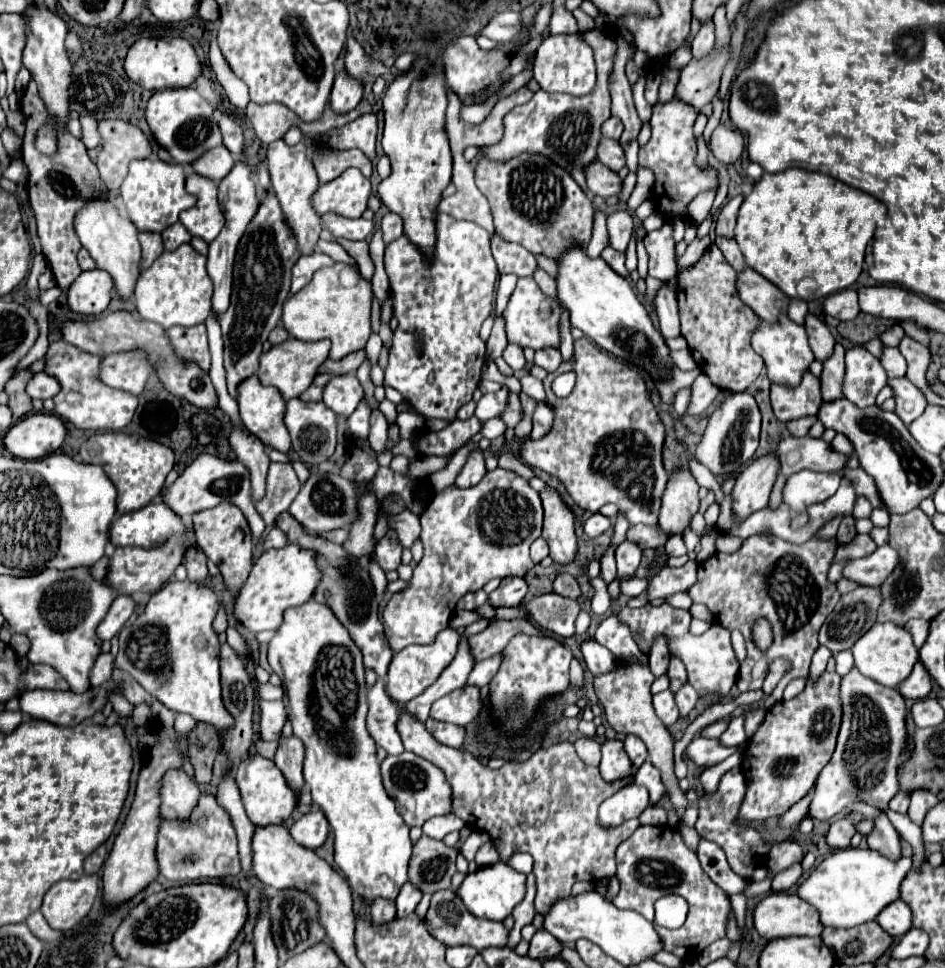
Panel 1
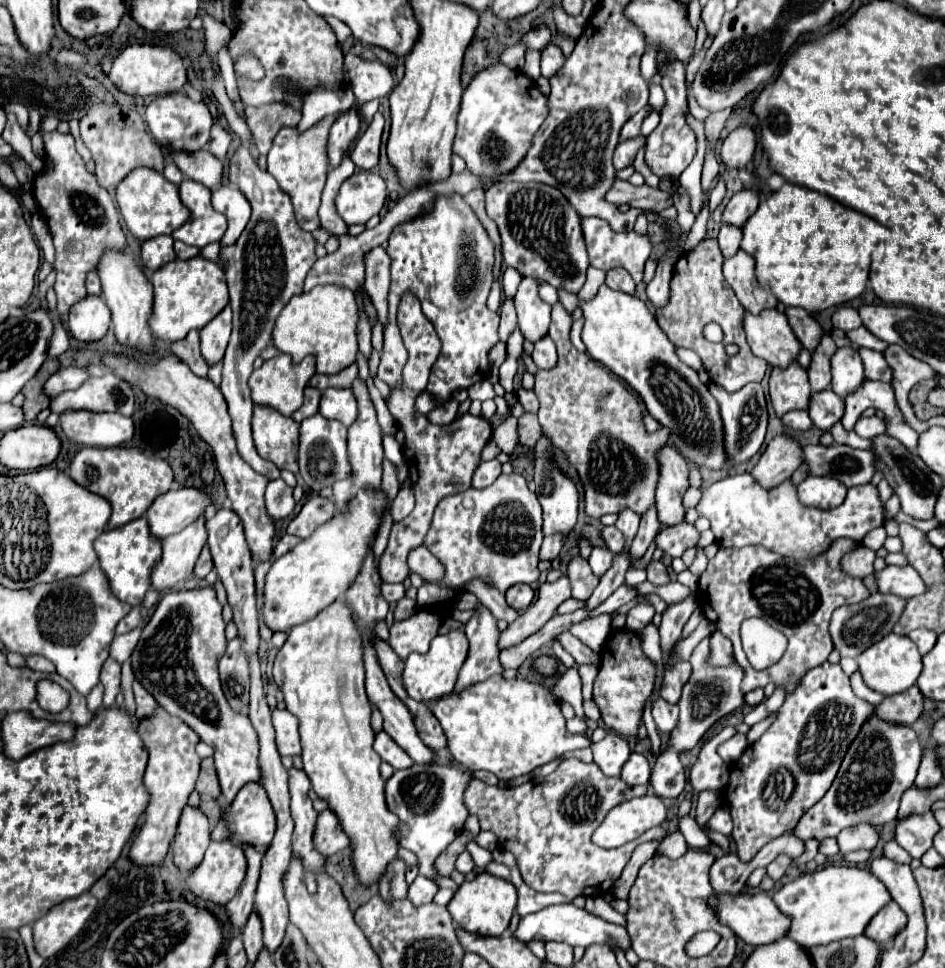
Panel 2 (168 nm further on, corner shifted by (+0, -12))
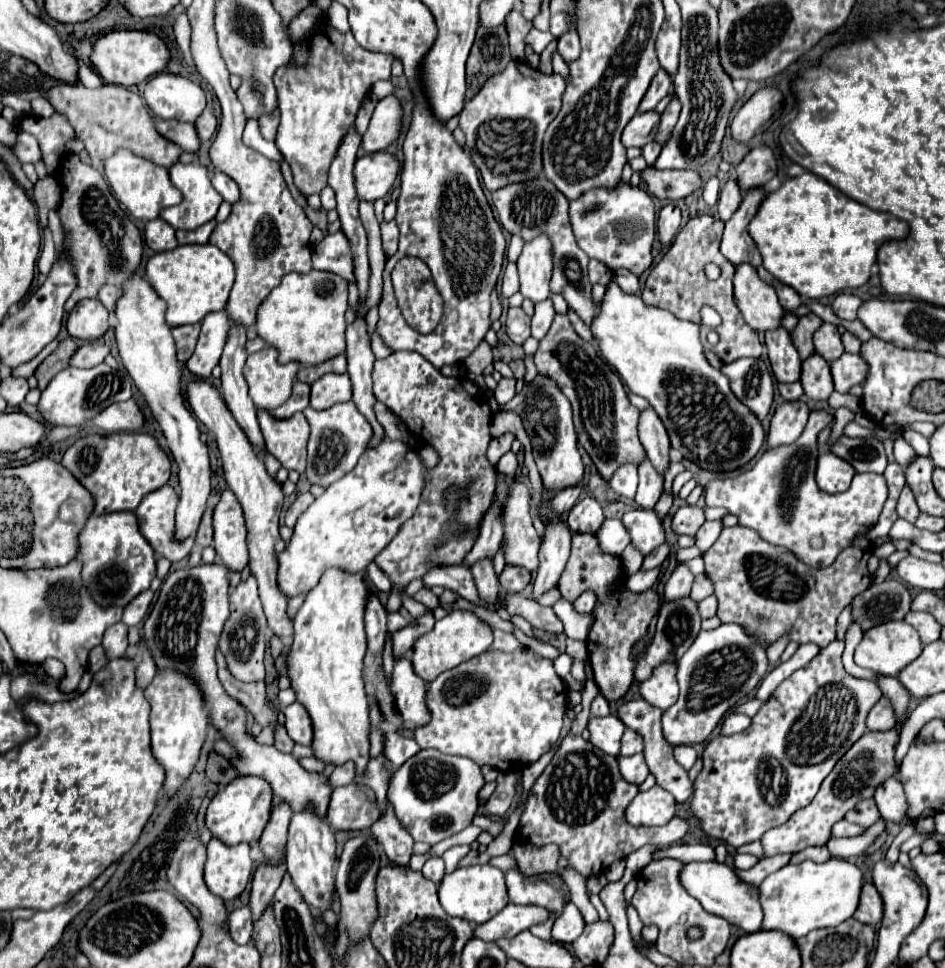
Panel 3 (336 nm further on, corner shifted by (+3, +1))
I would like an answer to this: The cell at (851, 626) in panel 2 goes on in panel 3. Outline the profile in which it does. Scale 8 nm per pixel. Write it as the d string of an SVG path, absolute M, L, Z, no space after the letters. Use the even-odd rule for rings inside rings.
M888 578L882 584L872 584L866 592L854 598L852 618L864 630L870 630L882 622L902 620L910 610L910 604L912 596L908 588L902 582Z

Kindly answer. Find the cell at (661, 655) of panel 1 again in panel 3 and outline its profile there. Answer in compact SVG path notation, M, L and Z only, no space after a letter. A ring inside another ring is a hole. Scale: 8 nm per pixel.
M678 564L676 570L672 572L670 580L664 586L664 600L674 600L682 596L690 596L690 588L694 582L694 574L690 572L688 566Z

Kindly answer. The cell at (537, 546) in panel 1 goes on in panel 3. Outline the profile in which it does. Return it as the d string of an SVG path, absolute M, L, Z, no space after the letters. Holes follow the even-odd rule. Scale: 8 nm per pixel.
M576 484L576 486L568 486L564 490L560 490L552 502L554 510L558 514L564 514L568 508L572 508L576 502L578 502L578 496L580 496L580 490L582 490L582 484Z

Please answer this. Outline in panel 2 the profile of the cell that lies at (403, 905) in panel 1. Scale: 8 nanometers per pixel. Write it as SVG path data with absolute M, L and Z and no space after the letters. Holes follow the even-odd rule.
M417 875L417 879L409 885L409 893L407 893L407 899L419 907L419 905L427 905L433 901L433 895L437 893L437 887L431 879L423 877L423 875Z

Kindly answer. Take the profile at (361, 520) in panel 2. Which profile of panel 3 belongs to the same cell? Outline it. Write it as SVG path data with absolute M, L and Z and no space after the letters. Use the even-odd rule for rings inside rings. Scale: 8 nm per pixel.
M384 438L378 446L366 450L358 464L344 474L340 480L332 482L320 498L312 502L312 506L298 518L294 536L288 542L288 548L280 554L280 570L278 570L278 584L284 594L298 596L310 592L320 576L328 568L342 568L354 572L364 572L366 566L390 544L390 540L398 534L400 526L416 512L420 504L420 494L424 490L428 468L424 466L418 452L410 450L402 440Z

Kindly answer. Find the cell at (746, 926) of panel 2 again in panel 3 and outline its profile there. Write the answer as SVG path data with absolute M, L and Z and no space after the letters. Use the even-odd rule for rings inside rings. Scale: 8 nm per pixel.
M716 860L710 862L688 862L680 870L680 882L684 890L694 896L710 914L722 916L730 924L744 928L746 932L756 932L762 924L762 910L758 910L758 890L750 884L744 884L730 866Z

